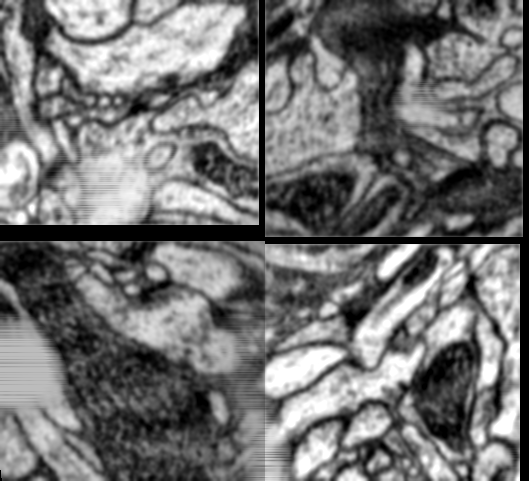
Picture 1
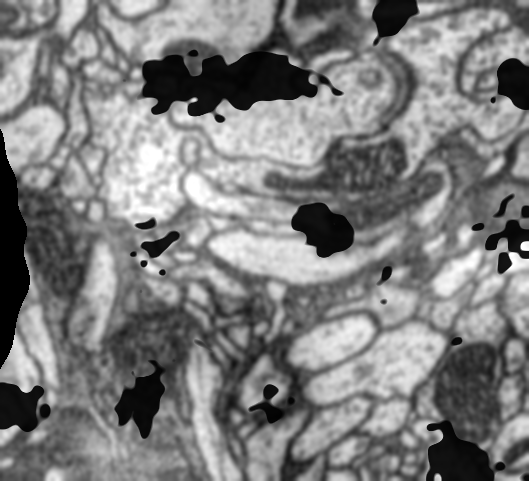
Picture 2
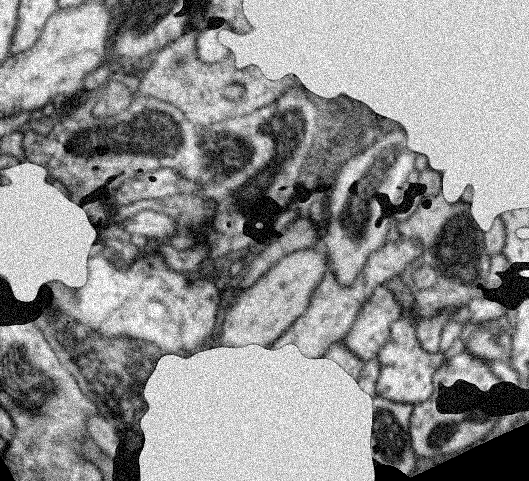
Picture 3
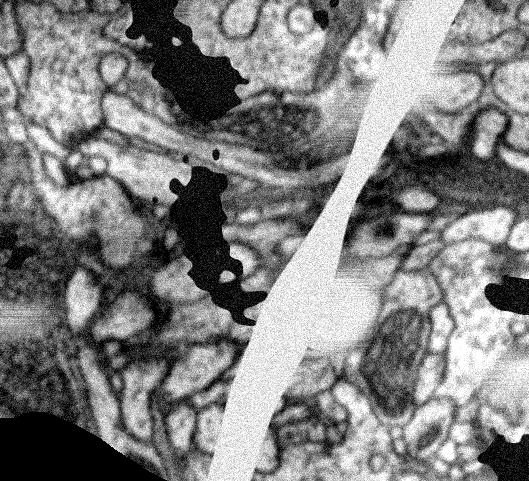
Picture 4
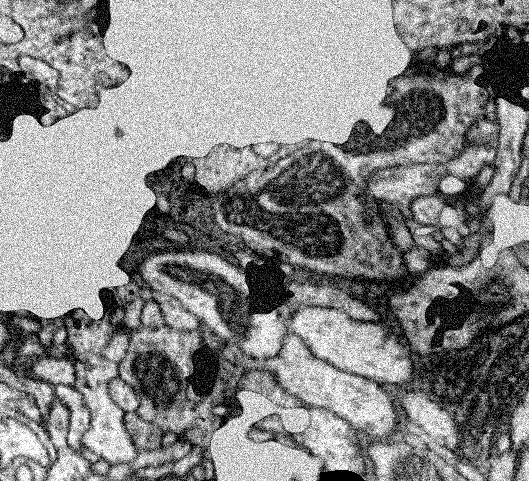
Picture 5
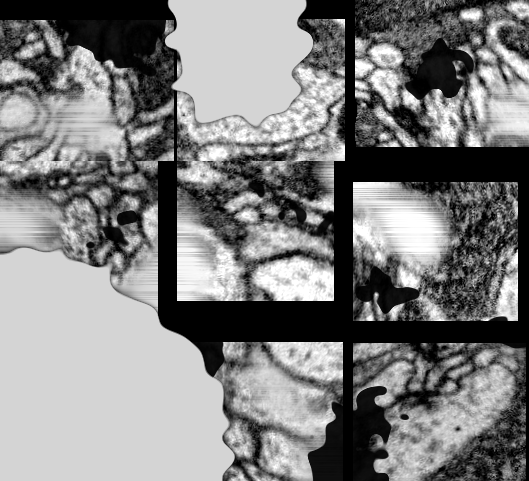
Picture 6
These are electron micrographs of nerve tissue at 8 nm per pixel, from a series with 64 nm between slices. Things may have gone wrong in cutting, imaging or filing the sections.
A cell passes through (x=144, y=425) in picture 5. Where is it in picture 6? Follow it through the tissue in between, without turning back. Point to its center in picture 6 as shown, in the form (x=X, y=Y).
(x=124, y=108)

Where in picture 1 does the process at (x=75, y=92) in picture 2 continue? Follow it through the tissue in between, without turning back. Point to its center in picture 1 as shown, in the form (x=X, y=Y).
(x=66, y=176)

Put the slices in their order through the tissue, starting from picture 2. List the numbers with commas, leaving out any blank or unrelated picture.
2, 4, 1, 6, 3, 5

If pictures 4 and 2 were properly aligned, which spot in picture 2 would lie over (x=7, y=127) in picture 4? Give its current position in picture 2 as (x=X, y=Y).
(x=84, y=224)

